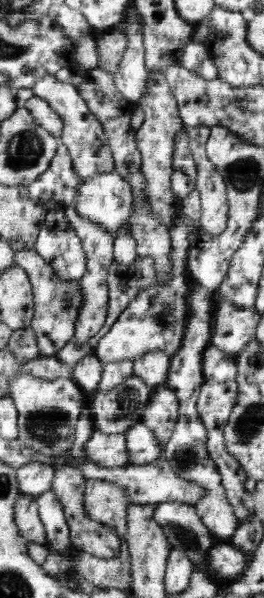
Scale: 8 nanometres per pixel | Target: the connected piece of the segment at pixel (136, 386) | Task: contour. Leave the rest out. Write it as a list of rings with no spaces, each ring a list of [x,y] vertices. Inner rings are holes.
[[[133,372],[117,387],[97,394],[89,405],[95,429],[106,434],[123,434],[142,423],[145,407],[155,391],[155,386]]]

